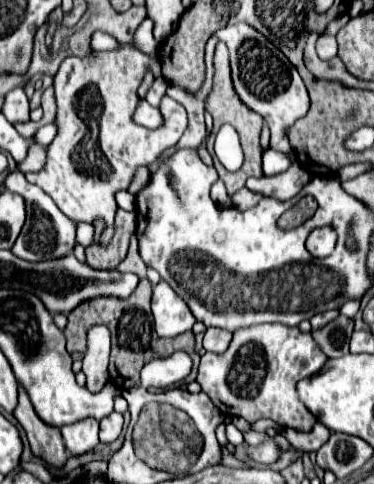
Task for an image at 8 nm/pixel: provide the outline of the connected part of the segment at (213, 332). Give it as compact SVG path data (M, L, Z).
M208 327L206 335L204 335L204 349L212 351L212 353L224 353L226 347L230 345L230 339L232 339L230 331Z

